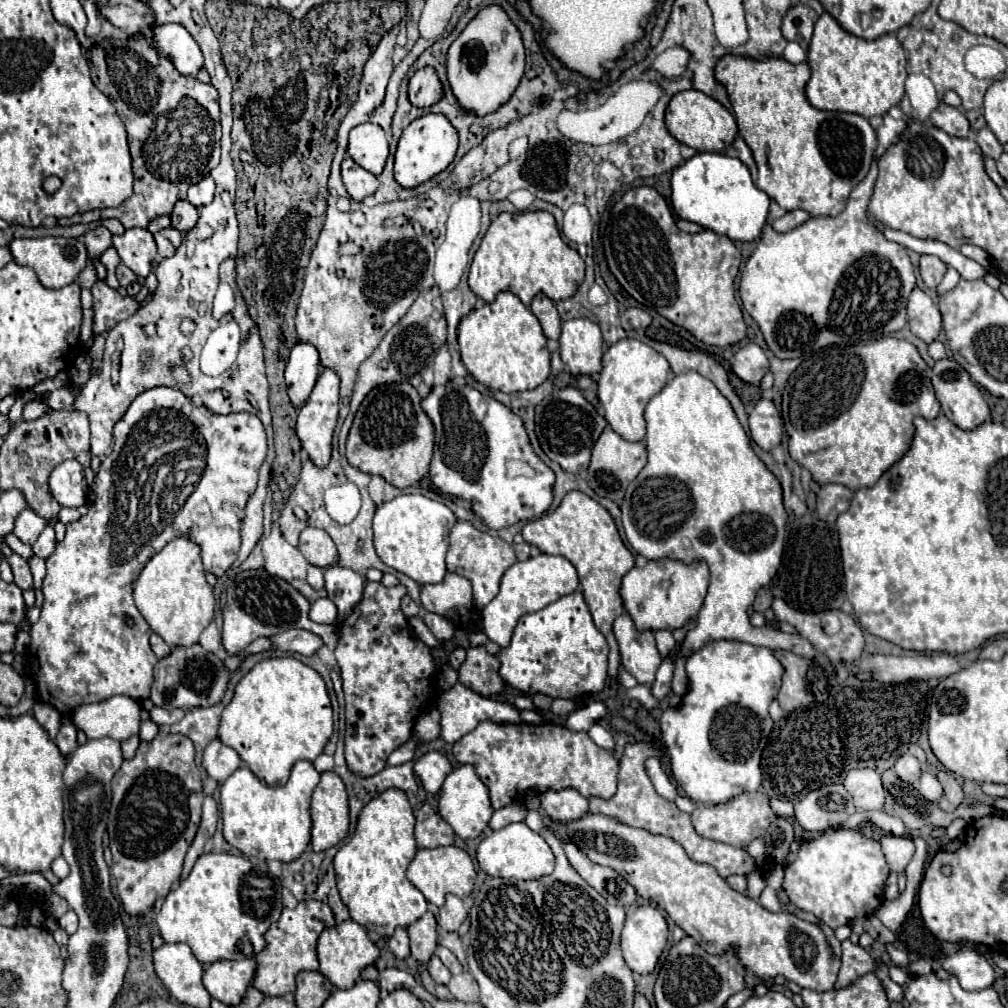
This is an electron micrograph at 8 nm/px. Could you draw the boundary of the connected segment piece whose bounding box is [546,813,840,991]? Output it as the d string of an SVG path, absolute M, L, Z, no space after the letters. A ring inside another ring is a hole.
M592 813L572 823L552 823L550 819L546 819L546 823L560 841L576 843L594 863L618 871L640 897L656 901L704 951L712 955L730 951L742 967L760 979L784 977L814 991L834 989L840 957L832 953L824 933L814 923L802 921L786 911L772 913L764 909L756 899L734 891L712 865L692 861L674 839L652 835L616 823L616 819L608 819L606 815Z

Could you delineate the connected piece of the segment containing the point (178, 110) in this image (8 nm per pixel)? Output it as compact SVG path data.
M132 35L126 39L104 39L90 49L90 67L94 85L110 99L116 113L126 125L130 155L134 165L134 195L114 209L90 211L86 215L75 214L70 218L57 220L61 226L70 226L83 221L96 221L116 217L126 229L148 227L158 215L170 215L178 199L186 199L190 185L198 183L216 167L220 161L220 109L218 91L210 83L200 83L194 77L180 75L170 59L160 59L144 35Z

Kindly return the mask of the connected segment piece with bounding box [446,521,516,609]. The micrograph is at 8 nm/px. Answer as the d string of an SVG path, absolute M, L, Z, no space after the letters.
M456 521L456 525L450 531L450 547L448 547L446 563L448 563L448 571L464 575L466 579L472 581L476 607L482 609L486 603L490 603L498 595L502 575L506 573L508 567L516 563L516 555L514 555L512 545L508 545L504 539L478 531L466 521Z

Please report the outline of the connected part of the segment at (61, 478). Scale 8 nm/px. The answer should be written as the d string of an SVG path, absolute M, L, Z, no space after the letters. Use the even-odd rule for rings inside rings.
M76 459L54 467L50 473L50 493L62 507L82 507L88 497L84 467Z

